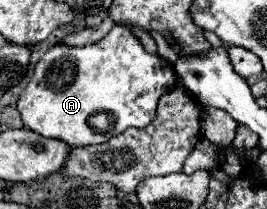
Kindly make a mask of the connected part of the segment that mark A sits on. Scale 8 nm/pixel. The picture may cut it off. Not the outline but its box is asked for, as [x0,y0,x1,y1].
[17,26,177,148]

